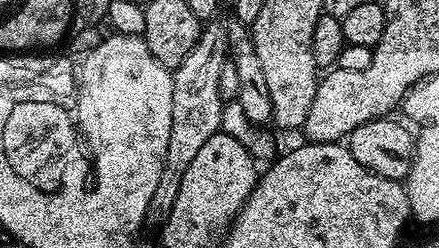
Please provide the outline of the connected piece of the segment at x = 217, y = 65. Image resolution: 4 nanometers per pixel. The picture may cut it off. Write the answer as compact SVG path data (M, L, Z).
M208 22L202 28L191 53L173 71L171 134L167 145L167 157L155 197L151 197L143 221L143 225L153 231L169 220L175 197L178 196L179 181L192 158L199 152L200 146L221 128L220 119L224 102L219 93L219 75L228 60L228 43L224 24L217 22Z

